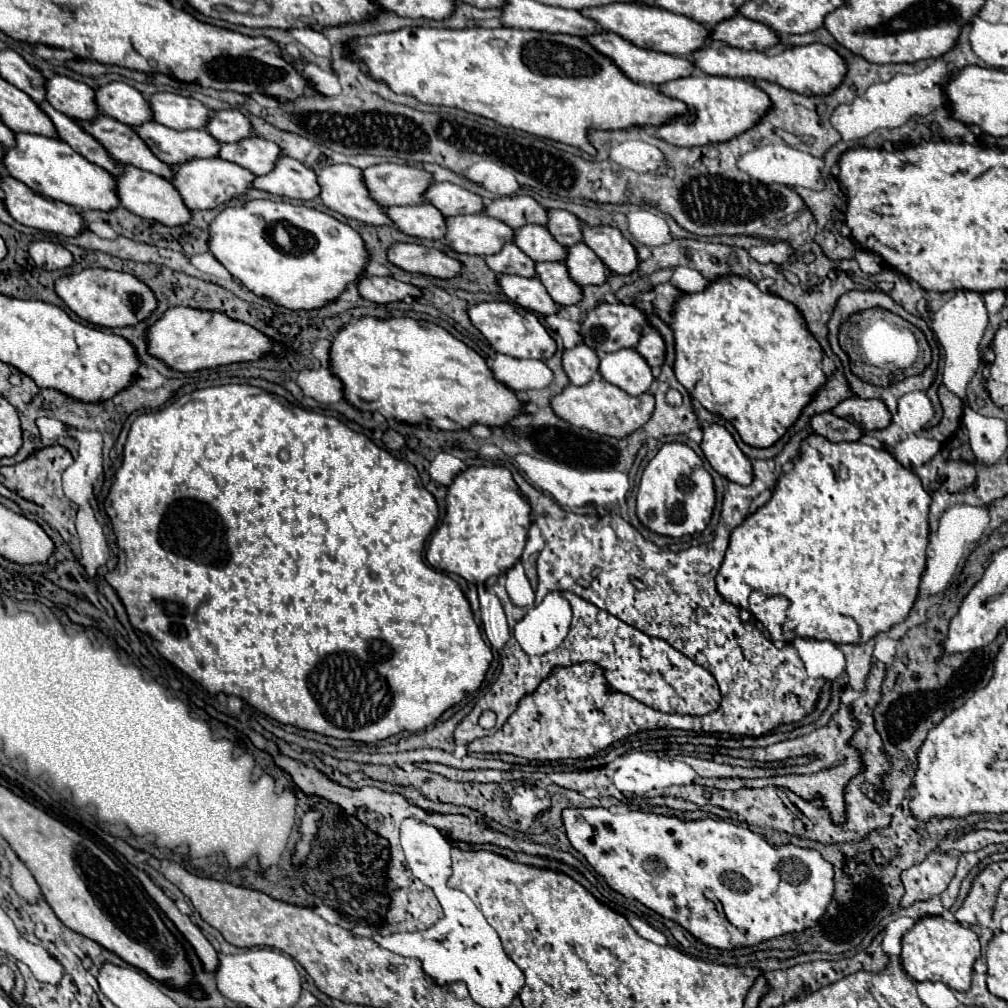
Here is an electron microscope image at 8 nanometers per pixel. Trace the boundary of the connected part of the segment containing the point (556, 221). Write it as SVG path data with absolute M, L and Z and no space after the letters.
M547 210L551 220L547 230L555 236L555 240L559 240L563 246L575 246L579 242L583 242L583 222L567 212L567 210Z

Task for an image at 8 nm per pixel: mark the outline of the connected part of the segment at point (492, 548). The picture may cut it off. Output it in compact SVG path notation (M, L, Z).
M473 466L455 476L453 484L447 488L447 514L443 524L433 532L427 546L427 562L443 572L459 574L467 582L485 582L491 576L503 574L511 568L525 548L527 530L531 526L531 506L527 498L519 492L511 472L503 466Z

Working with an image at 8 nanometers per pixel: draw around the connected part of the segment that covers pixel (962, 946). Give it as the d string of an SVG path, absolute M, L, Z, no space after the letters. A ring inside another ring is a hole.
M927 916L917 920L917 924L905 932L901 966L917 982L943 982L949 988L963 992L971 986L973 964L979 952L979 938L969 926L963 926L959 922L947 922L939 916Z

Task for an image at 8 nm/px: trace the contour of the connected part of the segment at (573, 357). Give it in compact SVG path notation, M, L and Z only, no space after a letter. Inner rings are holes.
M579 344L563 352L563 368L573 386L585 386L599 374L599 356L593 348Z

